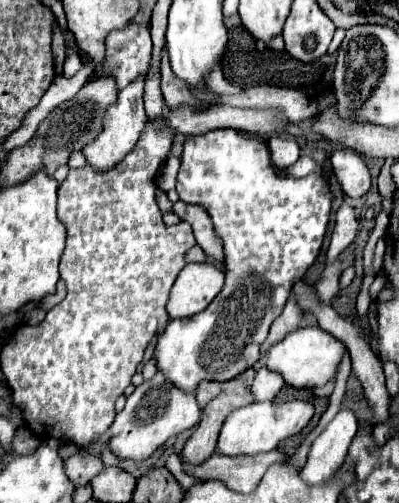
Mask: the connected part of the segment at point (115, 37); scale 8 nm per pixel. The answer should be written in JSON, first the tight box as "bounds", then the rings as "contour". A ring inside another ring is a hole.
{"bounds":[102,24,152,90],"contour":[[[128,24],[122,30],[110,32],[106,38],[106,60],[102,62],[102,68],[106,68],[108,76],[116,78],[118,90],[126,88],[126,84],[134,82],[138,76],[146,78],[150,74],[150,62],[152,62],[152,40],[150,30],[142,24]]]}

